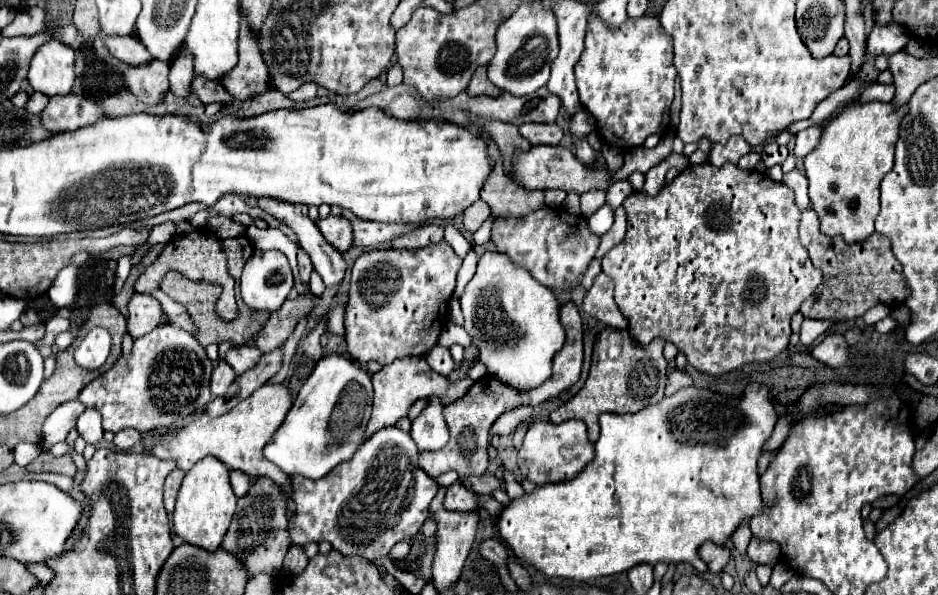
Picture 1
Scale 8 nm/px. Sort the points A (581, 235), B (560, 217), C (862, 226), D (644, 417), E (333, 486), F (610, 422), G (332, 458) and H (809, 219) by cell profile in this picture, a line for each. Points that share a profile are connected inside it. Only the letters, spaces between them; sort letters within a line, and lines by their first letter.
A B
C
D F
E
G
H

